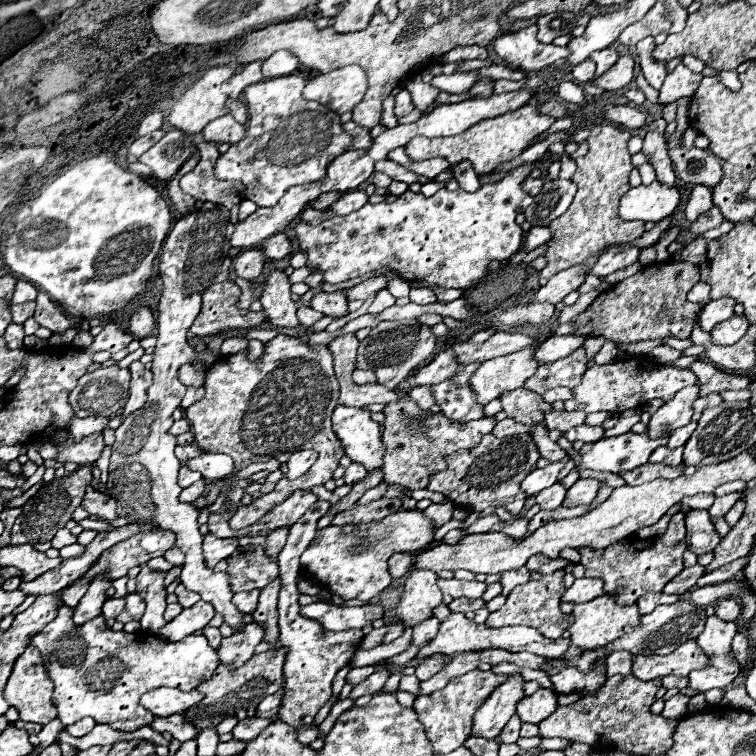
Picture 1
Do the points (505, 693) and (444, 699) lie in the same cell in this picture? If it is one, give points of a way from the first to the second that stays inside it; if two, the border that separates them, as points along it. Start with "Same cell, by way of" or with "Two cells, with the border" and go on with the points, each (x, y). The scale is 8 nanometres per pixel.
Two cells, with the border (471, 735), (474, 714), (486, 702), (494, 688), (497, 688), (500, 684), (503, 684), (503, 681), (508, 679), (508, 675)

